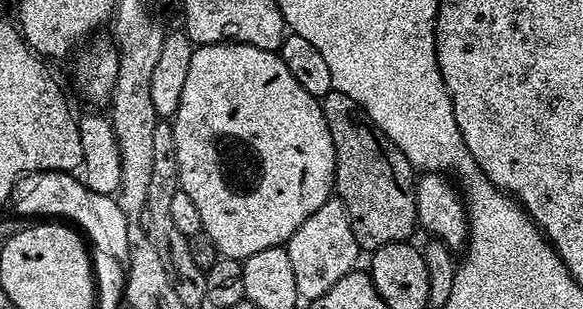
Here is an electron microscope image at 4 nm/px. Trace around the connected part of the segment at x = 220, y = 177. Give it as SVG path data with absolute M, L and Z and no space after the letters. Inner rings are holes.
M217 42L211 46L198 46L192 52L192 64L188 67L188 77L184 79L184 92L180 92L180 104L172 125L176 136L176 160L180 168L178 185L196 203L196 209L200 211L202 233L210 237L212 244L216 244L223 258L244 260L256 252L264 252L264 248L285 246L292 232L296 232L296 228L300 228L300 224L304 224L304 220L308 220L308 216L312 216L312 212L316 212L324 200L332 197L335 189L334 141L324 120L322 103L300 88L296 76L288 72L288 64L284 64L281 53L249 46L247 42Z

